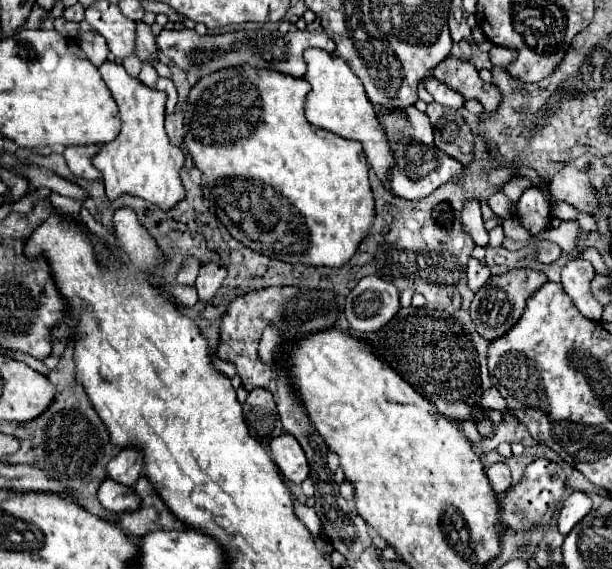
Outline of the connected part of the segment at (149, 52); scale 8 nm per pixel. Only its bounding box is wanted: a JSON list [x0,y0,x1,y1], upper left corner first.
[136,23,158,65]

